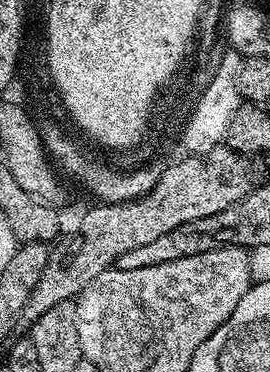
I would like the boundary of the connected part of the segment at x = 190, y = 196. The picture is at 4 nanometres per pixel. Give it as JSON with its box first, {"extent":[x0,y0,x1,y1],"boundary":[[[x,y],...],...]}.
{"extent":[16,148,254,331],"boundary":[[[217,148],[208,151],[206,156],[185,159],[185,162],[176,162],[173,166],[165,165],[158,182],[141,198],[97,204],[93,210],[86,211],[76,231],[51,247],[46,268],[42,268],[42,276],[16,321],[21,331],[31,331],[38,316],[54,308],[54,304],[75,299],[99,274],[113,269],[130,248],[152,244],[162,232],[170,232],[170,228],[178,228],[178,224],[190,224],[190,220],[214,216],[214,212],[222,212],[222,208],[242,200],[254,188],[254,181],[244,163],[247,161],[231,149]]]}

